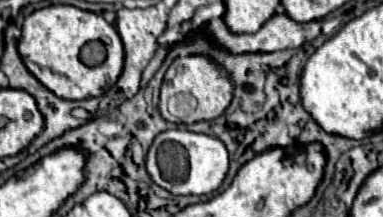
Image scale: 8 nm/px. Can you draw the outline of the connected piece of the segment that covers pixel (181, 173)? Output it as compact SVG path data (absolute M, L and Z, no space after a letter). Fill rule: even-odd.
M189 130L161 132L147 154L147 172L153 178L153 182L177 196L215 192L221 186L227 170L229 154L225 144L215 136L197 134Z

